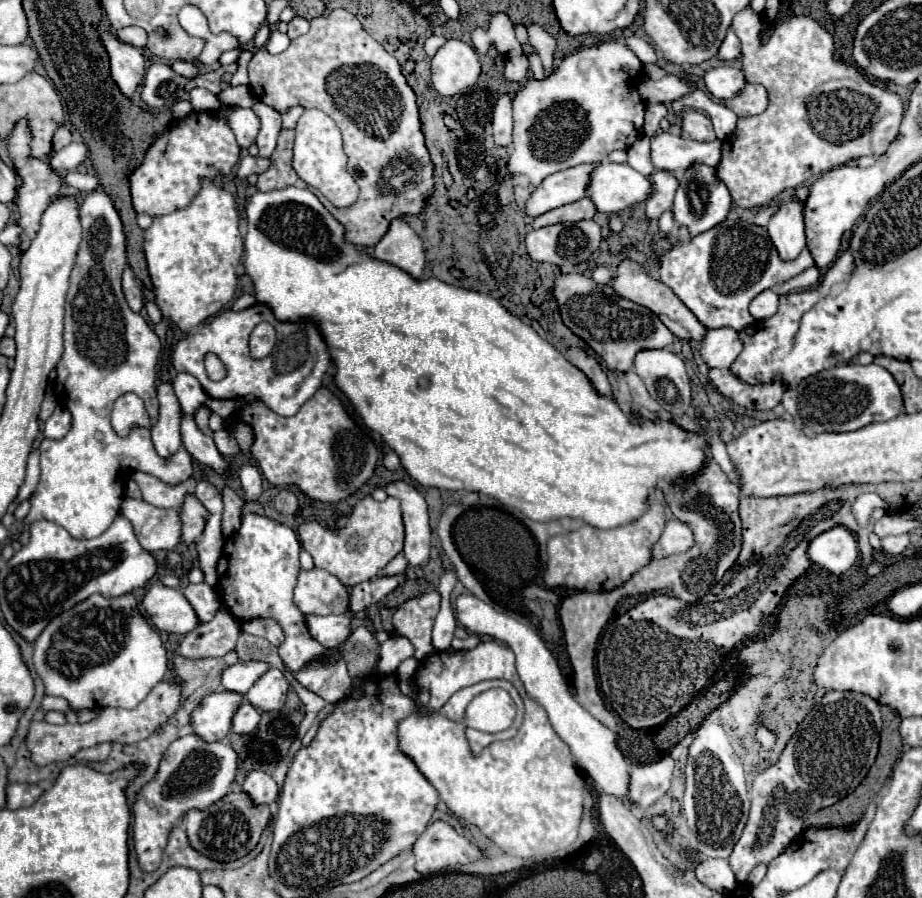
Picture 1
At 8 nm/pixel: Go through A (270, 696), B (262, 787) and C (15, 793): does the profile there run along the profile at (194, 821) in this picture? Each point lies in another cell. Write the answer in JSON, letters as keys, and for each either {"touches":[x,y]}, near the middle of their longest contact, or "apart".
{"A":"apart","B":{"touches":[251,799]},"C":"apart"}

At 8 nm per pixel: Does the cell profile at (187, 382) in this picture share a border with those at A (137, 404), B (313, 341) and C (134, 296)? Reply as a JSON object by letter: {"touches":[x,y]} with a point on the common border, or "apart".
{"A":"apart","B":{"touches":[197,380]},"C":"apart"}

